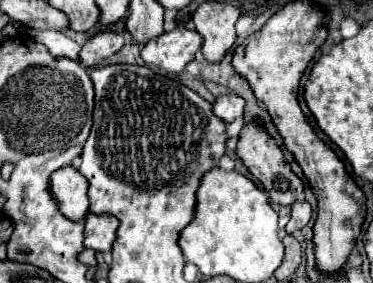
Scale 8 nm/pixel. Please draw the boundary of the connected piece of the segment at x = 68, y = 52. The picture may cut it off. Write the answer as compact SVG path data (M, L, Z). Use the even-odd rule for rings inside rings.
M33 31L31 33L35 41L43 43L51 55L55 57L67 57L67 59L77 59L81 45L75 43L71 37L67 37L61 31Z

